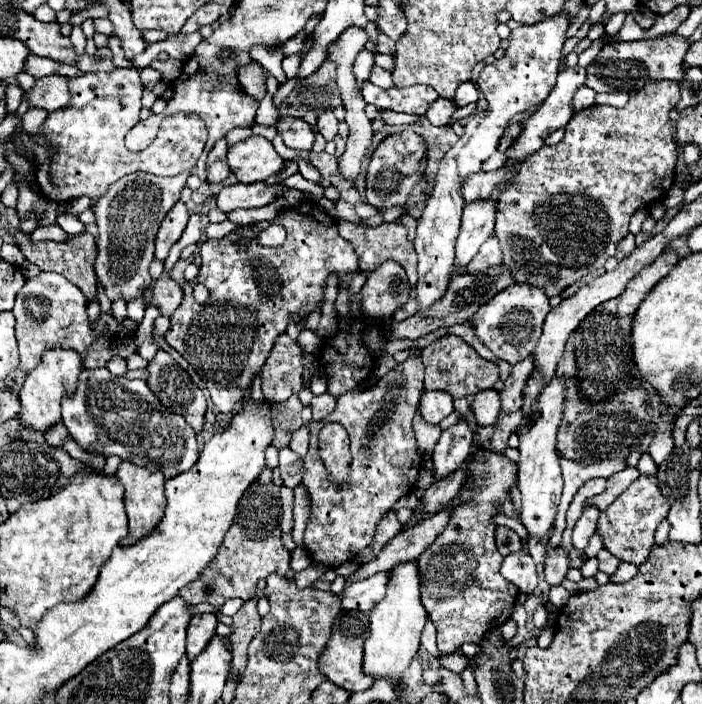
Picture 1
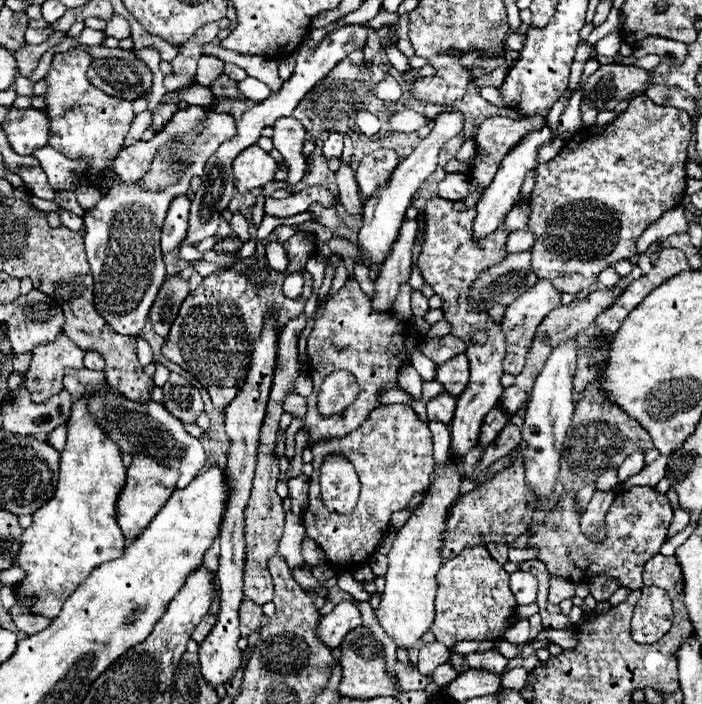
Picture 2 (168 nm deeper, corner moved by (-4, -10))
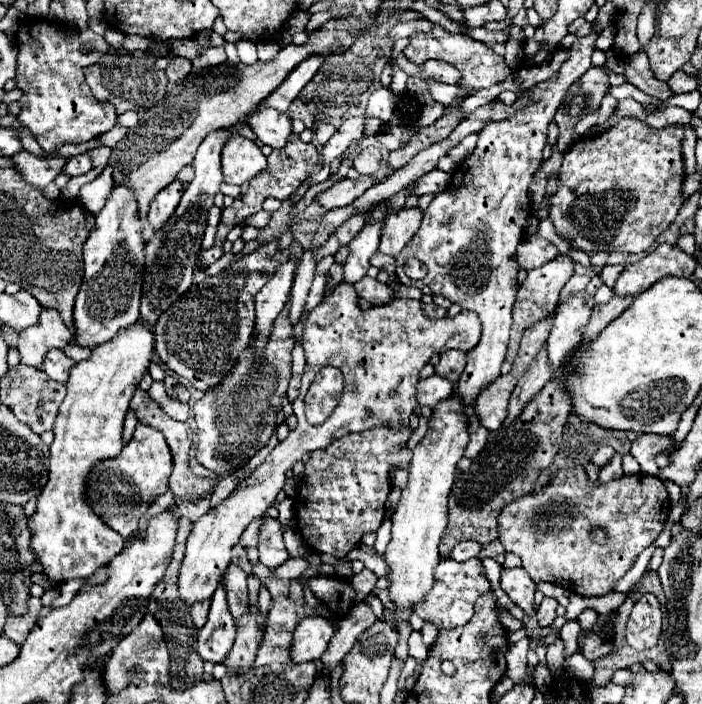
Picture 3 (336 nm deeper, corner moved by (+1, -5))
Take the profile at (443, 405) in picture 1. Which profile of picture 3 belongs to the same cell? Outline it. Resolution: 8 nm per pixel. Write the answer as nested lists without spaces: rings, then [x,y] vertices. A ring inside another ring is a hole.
[[[434,373],[434,375],[418,381],[418,403],[432,409],[438,401],[450,397],[452,391],[454,391],[454,385],[450,381],[446,381],[446,377],[442,379]]]

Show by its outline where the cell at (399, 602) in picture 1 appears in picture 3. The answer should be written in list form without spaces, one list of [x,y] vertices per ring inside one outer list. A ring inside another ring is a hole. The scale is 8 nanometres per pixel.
[[[450,395],[446,401],[440,401],[432,409],[432,417],[428,419],[428,431],[424,439],[412,449],[412,461],[410,461],[410,477],[408,485],[402,489],[402,499],[398,501],[394,515],[392,515],[392,539],[386,547],[386,563],[390,565],[390,597],[398,605],[398,609],[412,609],[418,601],[424,599],[424,595],[432,589],[434,575],[432,571],[440,563],[438,557],[438,543],[444,535],[444,529],[448,525],[448,495],[454,485],[454,473],[456,473],[456,463],[464,455],[464,449],[468,445],[468,411],[462,409],[462,401],[458,397]]]

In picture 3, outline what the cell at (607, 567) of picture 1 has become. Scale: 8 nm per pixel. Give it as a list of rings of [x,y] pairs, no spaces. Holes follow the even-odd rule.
[[[586,609],[586,611],[582,611],[580,617],[578,617],[578,623],[580,623],[582,633],[588,633],[588,631],[594,627],[596,619],[598,619],[598,613],[596,613],[594,609]]]

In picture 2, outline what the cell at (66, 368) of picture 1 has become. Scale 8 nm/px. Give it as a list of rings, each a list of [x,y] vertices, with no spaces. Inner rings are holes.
[[[61,334],[55,342],[41,344],[33,350],[33,360],[27,370],[25,388],[31,394],[35,404],[47,402],[63,390],[63,372],[65,368],[83,368],[85,352],[75,346],[65,334]]]

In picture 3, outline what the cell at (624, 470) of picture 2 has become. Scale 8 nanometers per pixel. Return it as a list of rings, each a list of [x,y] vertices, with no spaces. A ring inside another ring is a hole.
[[[638,435],[636,441],[632,443],[630,453],[636,457],[636,461],[642,467],[642,473],[648,475],[658,475],[658,465],[656,465],[656,455],[658,453],[674,453],[678,449],[676,441],[672,437],[662,437],[662,435]]]

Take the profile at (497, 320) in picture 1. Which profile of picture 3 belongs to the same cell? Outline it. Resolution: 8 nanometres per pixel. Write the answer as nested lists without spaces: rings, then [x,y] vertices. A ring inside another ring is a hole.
[[[560,253],[558,259],[548,261],[546,265],[528,271],[528,277],[524,279],[524,283],[522,283],[520,289],[518,289],[516,303],[514,303],[514,311],[512,311],[514,323],[512,323],[510,343],[508,343],[508,355],[506,355],[506,359],[508,359],[510,363],[516,359],[522,333],[524,333],[530,325],[546,319],[546,317],[556,309],[558,299],[560,299],[560,291],[562,291],[562,287],[566,285],[566,281],[568,281],[572,275],[574,275],[574,261],[572,261],[572,255],[570,255],[570,253]]]

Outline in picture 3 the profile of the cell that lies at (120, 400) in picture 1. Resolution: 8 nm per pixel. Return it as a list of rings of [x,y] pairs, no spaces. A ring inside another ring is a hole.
[[[50,349],[50,353],[46,353],[46,361],[42,363],[42,371],[46,371],[48,377],[52,377],[58,383],[66,383],[68,379],[68,371],[74,365],[74,361],[70,357],[66,357],[60,349]]]

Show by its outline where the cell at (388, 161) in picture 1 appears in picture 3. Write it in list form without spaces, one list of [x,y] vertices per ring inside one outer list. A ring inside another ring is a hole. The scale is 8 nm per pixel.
[[[376,147],[362,149],[352,163],[352,167],[360,175],[374,175],[380,169],[380,165],[382,165],[382,155],[380,155],[380,149],[376,149]]]

